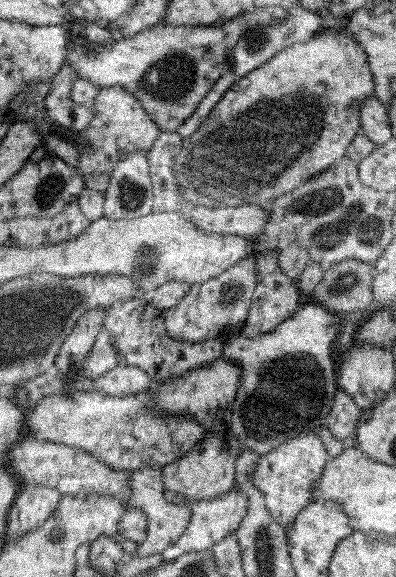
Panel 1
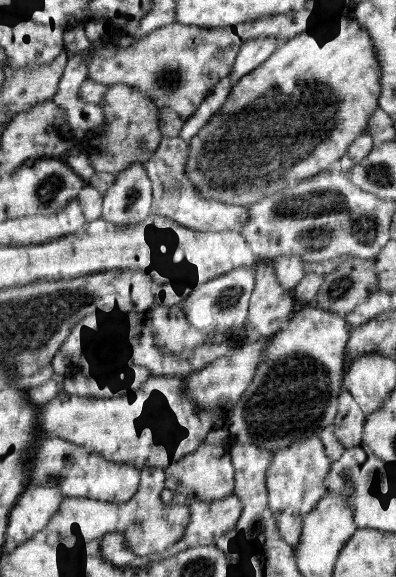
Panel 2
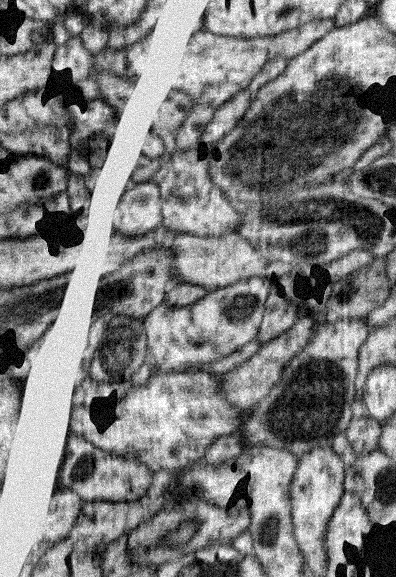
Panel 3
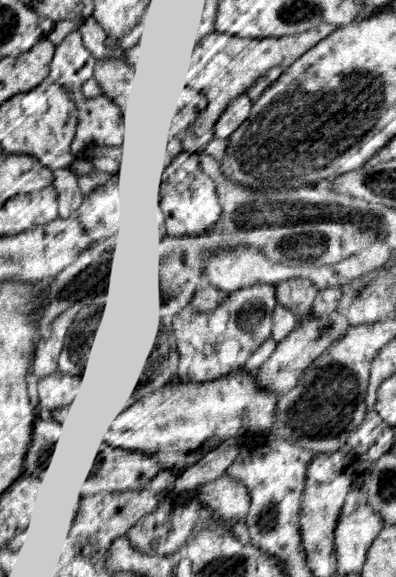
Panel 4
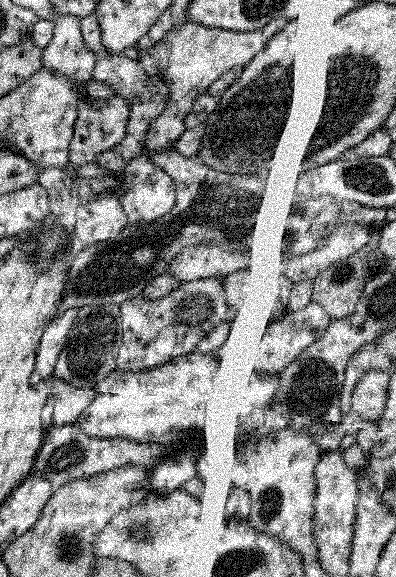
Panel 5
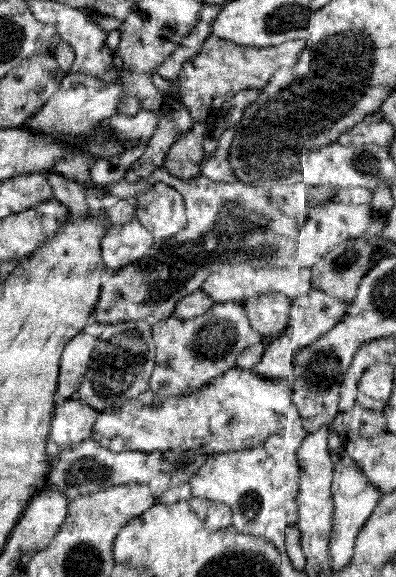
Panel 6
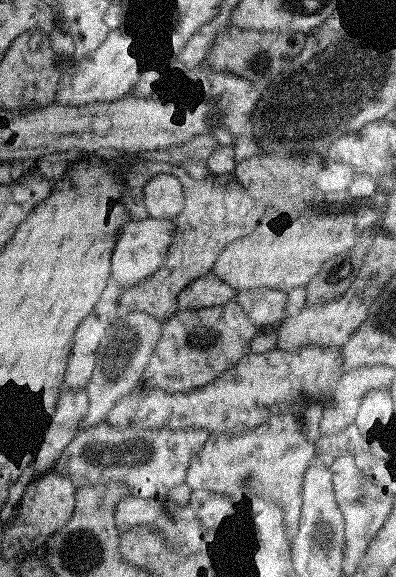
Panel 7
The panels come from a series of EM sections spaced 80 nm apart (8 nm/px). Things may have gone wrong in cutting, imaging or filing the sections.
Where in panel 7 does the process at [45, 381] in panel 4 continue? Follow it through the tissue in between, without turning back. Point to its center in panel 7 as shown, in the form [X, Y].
[71, 407]

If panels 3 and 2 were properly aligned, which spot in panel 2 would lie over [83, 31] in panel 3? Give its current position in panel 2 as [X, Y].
[96, 36]

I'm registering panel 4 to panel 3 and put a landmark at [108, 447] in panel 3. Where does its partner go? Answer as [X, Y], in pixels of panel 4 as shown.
[114, 447]

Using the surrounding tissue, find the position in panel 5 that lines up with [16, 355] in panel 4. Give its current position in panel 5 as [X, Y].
[14, 356]

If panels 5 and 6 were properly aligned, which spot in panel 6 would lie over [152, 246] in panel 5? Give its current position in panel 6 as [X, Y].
[176, 265]

